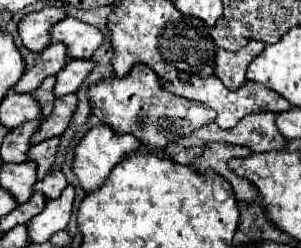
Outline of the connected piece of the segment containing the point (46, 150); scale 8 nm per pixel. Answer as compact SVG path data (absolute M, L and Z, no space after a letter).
M50 138L50 140L44 140L40 144L30 146L28 160L38 164L38 180L42 180L46 176L46 172L52 168L58 144L60 144L60 138Z

